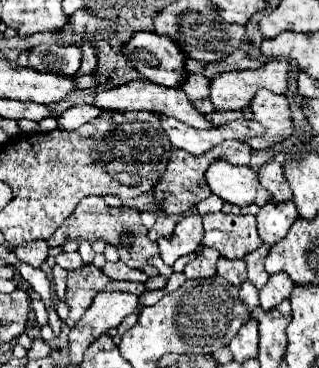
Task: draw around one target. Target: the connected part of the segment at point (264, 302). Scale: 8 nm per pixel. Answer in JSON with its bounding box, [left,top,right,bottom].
[259,272,293,310]

